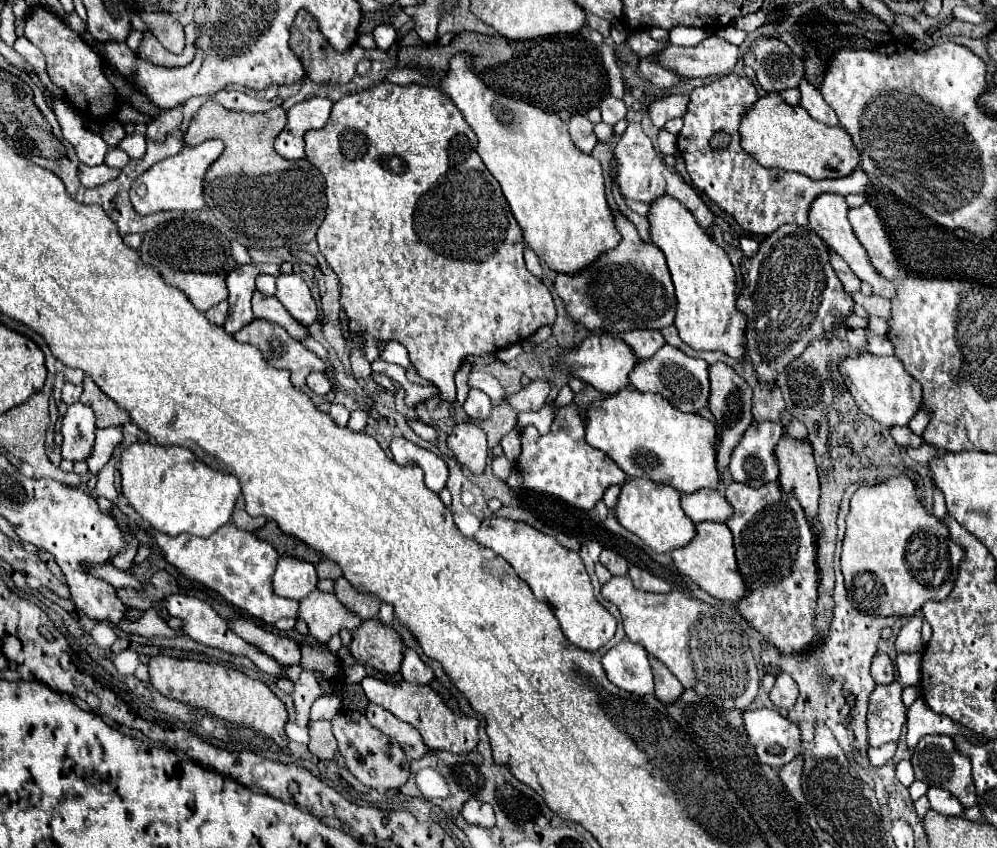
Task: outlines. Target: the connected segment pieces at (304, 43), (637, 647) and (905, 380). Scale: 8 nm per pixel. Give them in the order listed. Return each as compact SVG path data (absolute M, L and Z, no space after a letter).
M301 10L291 26L291 40L289 40L293 52L303 60L303 66L307 68L307 76L317 82L317 84L325 84L325 86L333 86L333 84L347 84L351 82L353 78L353 68L355 64L361 60L361 58L371 58L371 60L379 60L379 62L393 62L397 64L397 56L391 58L391 52L385 52L379 50L379 48L373 48L373 50L363 50L361 46L353 46L349 48L347 52L337 52L327 42L327 38L323 36L323 32L319 30L319 24L317 20L307 12L307 10Z
M625 638L601 658L601 664L615 686L641 696L653 694L653 672L641 644Z
M875 354L849 356L849 358L841 360L839 372L841 372L851 396L855 398L859 410L887 428L907 426L909 420L921 408L923 390L921 390L919 382L907 374L907 370L903 368L903 362L895 356L875 356Z

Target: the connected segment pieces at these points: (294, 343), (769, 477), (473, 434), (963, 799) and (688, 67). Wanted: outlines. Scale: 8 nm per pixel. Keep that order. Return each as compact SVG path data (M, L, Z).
M255 318L253 322L249 322L249 324L243 326L241 330L237 330L237 332L233 334L233 338L239 340L239 342L245 342L245 344L251 344L251 346L259 348L261 354L263 354L263 358L267 360L267 364L271 364L271 366L275 366L275 368L285 368L285 370L289 370L289 372L291 372L291 384L293 384L295 388L303 388L303 386L305 386L305 378L307 378L311 372L323 372L323 370L325 370L323 360L321 360L315 352L307 350L299 340L293 340L293 338L285 332L285 328L281 328L281 326L277 326L277 324L269 322L269 320L257 320L257 318Z
M755 422L747 428L741 442L733 448L729 472L733 480L749 486L761 486L765 482L777 482L777 458L775 446L783 434L779 422Z
M461 422L453 428L453 434L447 438L447 446L453 450L457 462L467 466L471 472L479 474L487 466L489 446L487 434L473 422Z
M923 736L913 750L911 762L913 762L913 768L915 768L917 780L925 782L927 786L937 786L937 788L949 790L951 794L955 794L959 798L959 802L965 808L971 808L971 806L977 804L977 792L975 792L973 778L971 778L969 756L961 754L955 748L955 742L953 742L951 736Z
M709 36L697 46L669 46L657 52L661 62L671 64L675 70L681 70L687 78L705 78L705 76L723 76L739 60L739 46L719 38Z

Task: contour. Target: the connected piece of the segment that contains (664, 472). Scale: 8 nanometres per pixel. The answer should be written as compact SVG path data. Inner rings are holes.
M625 388L605 400L593 402L587 418L587 442L605 452L627 476L647 478L659 484L669 484L683 494L693 494L701 488L717 488L723 482L723 474L717 468L717 430L699 414L683 414L673 404L657 394L643 394L639 390Z

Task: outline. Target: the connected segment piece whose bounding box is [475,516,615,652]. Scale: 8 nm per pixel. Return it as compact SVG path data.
M487 518L481 524L481 530L475 534L475 540L481 546L491 548L495 554L503 556L517 576L521 576L533 590L533 594L551 606L557 616L565 638L577 648L595 652L603 648L615 634L615 618L595 600L591 580L585 572L583 560L577 552L567 550L555 538L535 530L527 522L515 522L507 518Z

